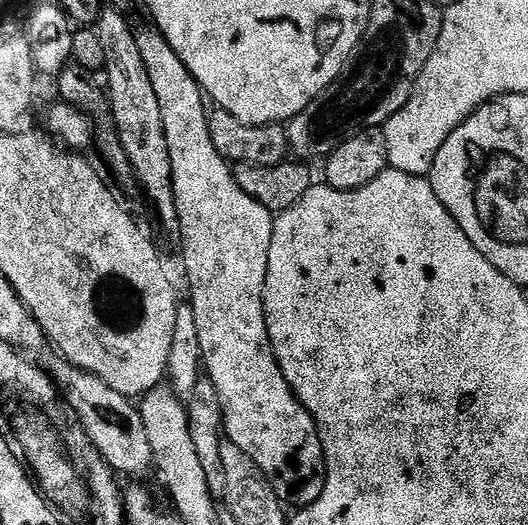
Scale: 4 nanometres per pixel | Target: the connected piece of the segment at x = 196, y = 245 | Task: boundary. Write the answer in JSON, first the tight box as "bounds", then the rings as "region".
{"bounds":[135,25,327,509],"region":[[[151,25],[140,26],[135,36],[141,49],[141,61],[145,61],[145,70],[149,73],[149,81],[153,81],[157,101],[161,101],[161,125],[165,125],[165,141],[169,145],[169,161],[173,165],[173,193],[179,218],[177,238],[183,242],[183,267],[187,270],[187,283],[191,286],[189,302],[197,317],[203,371],[220,398],[223,431],[233,445],[253,457],[284,504],[292,503],[295,509],[305,508],[317,501],[325,489],[327,462],[317,425],[299,404],[289,381],[285,381],[267,332],[265,292],[269,245],[273,241],[275,228],[273,213],[265,209],[265,205],[253,201],[253,197],[237,185],[232,164],[217,153],[213,137],[209,137],[209,111],[203,108],[204,93],[193,73],[185,69],[185,61],[173,53],[173,45],[169,45],[162,33]]]}

